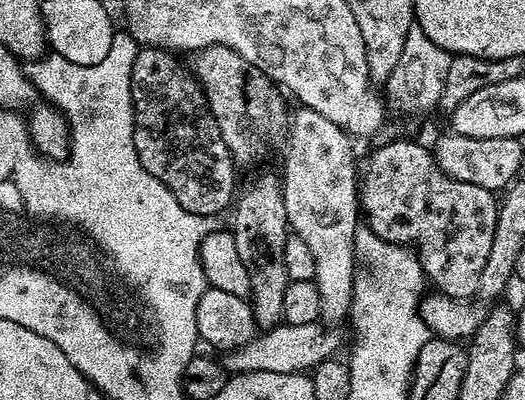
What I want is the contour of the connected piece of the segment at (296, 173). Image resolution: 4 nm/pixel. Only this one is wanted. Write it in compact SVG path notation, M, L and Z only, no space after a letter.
M296 107L290 113L285 141L287 149L283 152L283 197L285 198L285 214L290 231L299 236L309 246L316 267L314 282L317 294L321 294L321 312L319 320L327 326L339 326L350 317L351 299L355 293L357 257L355 254L355 232L361 226L361 209L359 206L359 181L357 164L355 168L355 152L351 149L352 137L343 131L341 126L329 122L329 118L317 114L317 110Z

